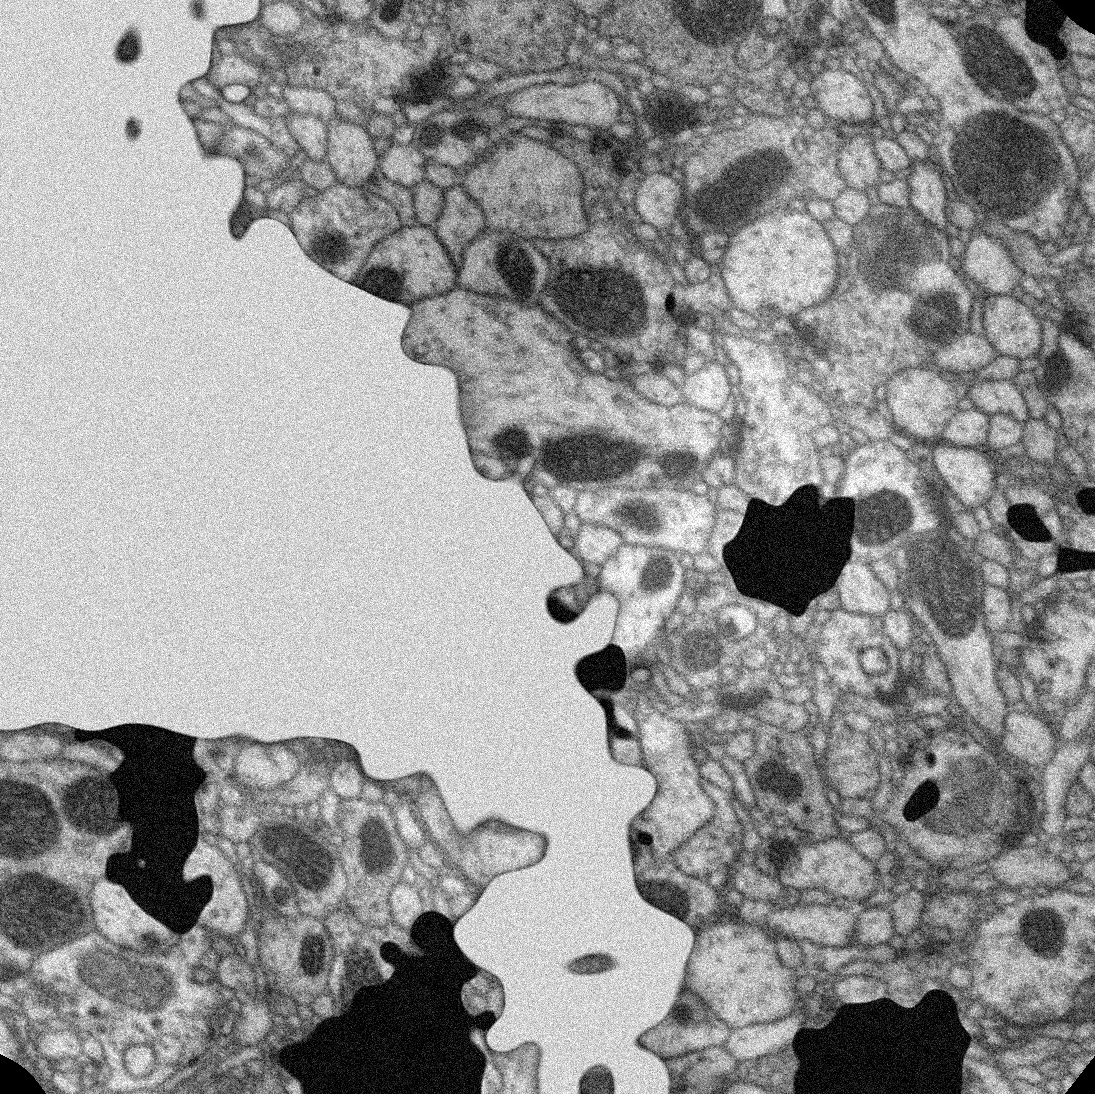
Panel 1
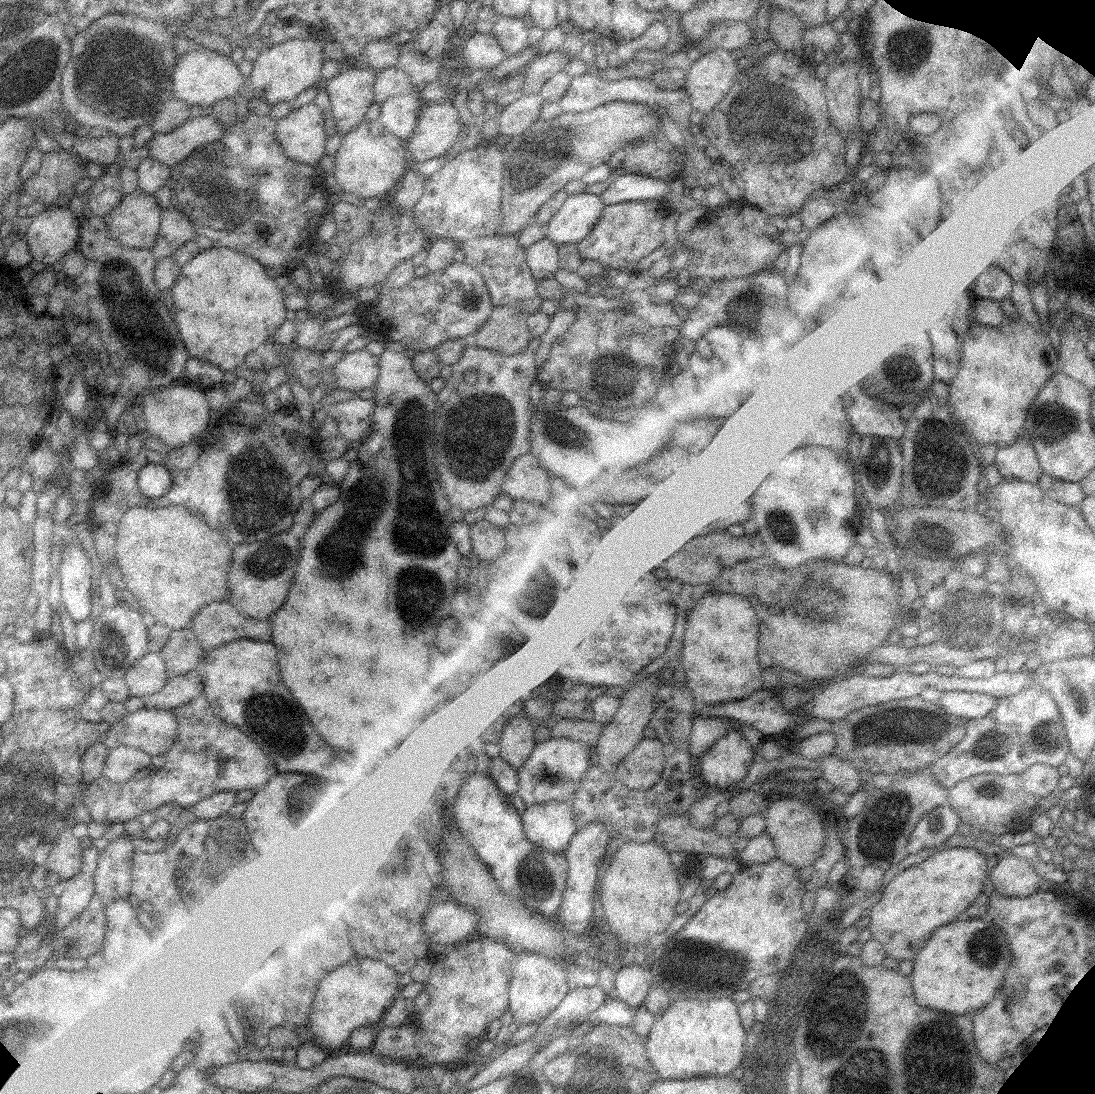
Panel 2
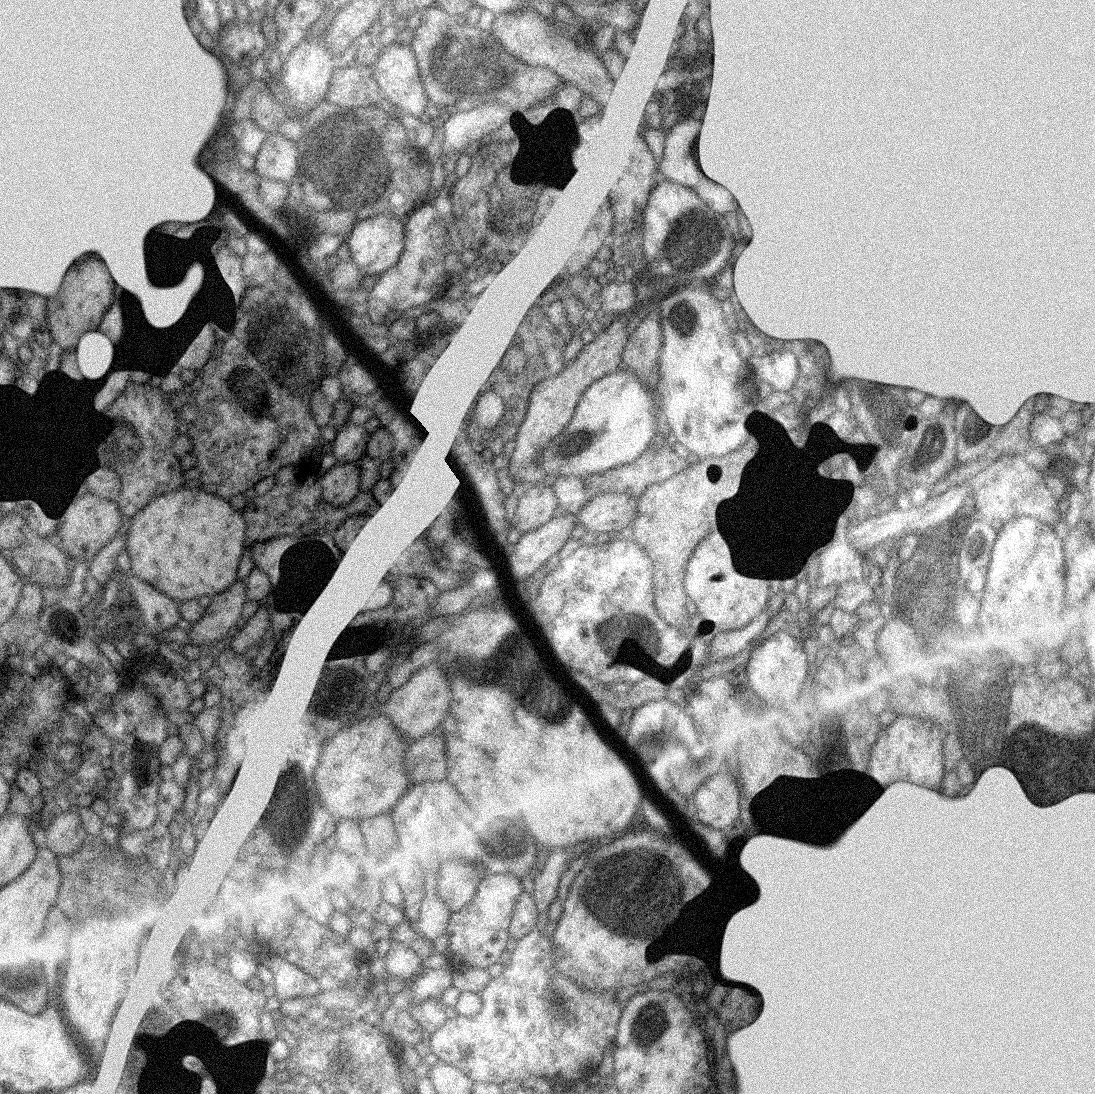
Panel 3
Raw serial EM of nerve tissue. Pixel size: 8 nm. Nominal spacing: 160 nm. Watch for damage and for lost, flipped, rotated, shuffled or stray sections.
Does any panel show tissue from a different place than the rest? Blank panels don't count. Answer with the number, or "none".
none

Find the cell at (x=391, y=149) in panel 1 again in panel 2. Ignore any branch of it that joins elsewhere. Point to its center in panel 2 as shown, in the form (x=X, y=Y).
(x=148, y=675)

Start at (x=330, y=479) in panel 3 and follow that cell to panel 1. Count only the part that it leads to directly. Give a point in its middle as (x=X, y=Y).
(x=707, y=388)

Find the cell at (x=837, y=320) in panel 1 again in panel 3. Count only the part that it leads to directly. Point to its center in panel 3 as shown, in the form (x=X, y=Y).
(x=137, y=437)

